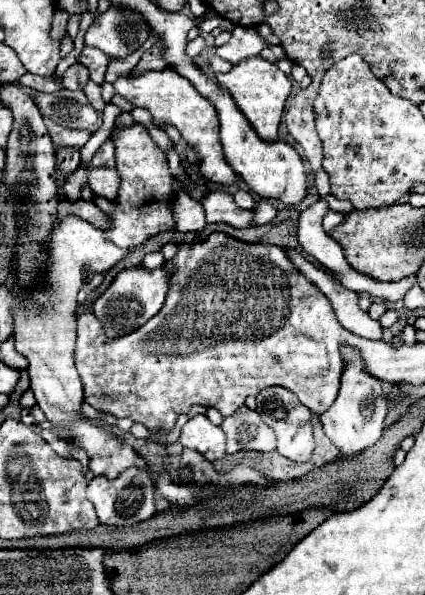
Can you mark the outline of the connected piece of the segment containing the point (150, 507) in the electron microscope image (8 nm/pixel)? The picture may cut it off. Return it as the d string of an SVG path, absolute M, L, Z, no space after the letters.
M129 467L119 477L93 477L87 487L87 499L95 505L99 523L113 525L113 527L131 527L139 521L149 519L155 513L155 485L147 471L139 467Z

